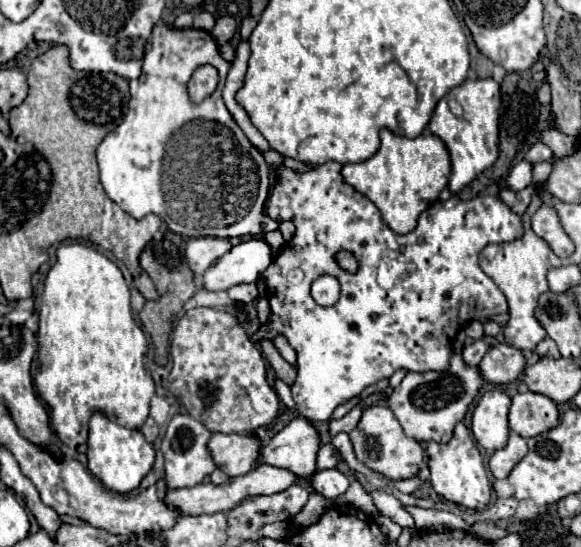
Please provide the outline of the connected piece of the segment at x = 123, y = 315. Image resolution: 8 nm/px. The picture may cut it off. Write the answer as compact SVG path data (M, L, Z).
M72 242L62 244L56 250L56 264L50 268L40 308L40 330L38 330L38 374L34 378L40 398L50 408L50 420L58 438L76 448L86 444L88 420L94 412L106 414L112 422L138 430L148 418L150 398L154 396L154 380L148 372L146 350L148 342L142 328L134 322L130 310L130 290L124 282L120 268L94 250L92 246Z

